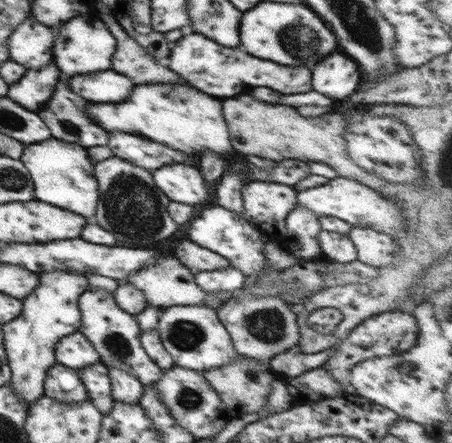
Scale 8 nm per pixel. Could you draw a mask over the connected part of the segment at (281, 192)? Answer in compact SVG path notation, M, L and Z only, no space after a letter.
M249 181L241 188L243 207L262 233L284 233L285 220L297 204L294 187L272 181Z

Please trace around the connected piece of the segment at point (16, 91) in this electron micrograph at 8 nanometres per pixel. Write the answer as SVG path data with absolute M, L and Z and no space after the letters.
M52 60L48 66L40 70L28 70L18 82L9 85L7 97L26 110L36 113L42 104L46 104L52 98L58 78L60 78L60 70Z

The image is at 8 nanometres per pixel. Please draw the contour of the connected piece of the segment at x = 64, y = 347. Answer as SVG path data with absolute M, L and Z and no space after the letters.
M78 330L59 340L55 346L55 359L58 364L78 370L100 362L100 355Z

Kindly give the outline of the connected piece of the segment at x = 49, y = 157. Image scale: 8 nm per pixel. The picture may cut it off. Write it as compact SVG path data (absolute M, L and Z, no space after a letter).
M50 137L36 144L25 145L19 158L29 170L34 183L35 199L56 204L58 208L72 210L84 218L92 218L96 214L96 206L100 199L99 184L94 176L94 163L90 161L88 151L79 144Z

